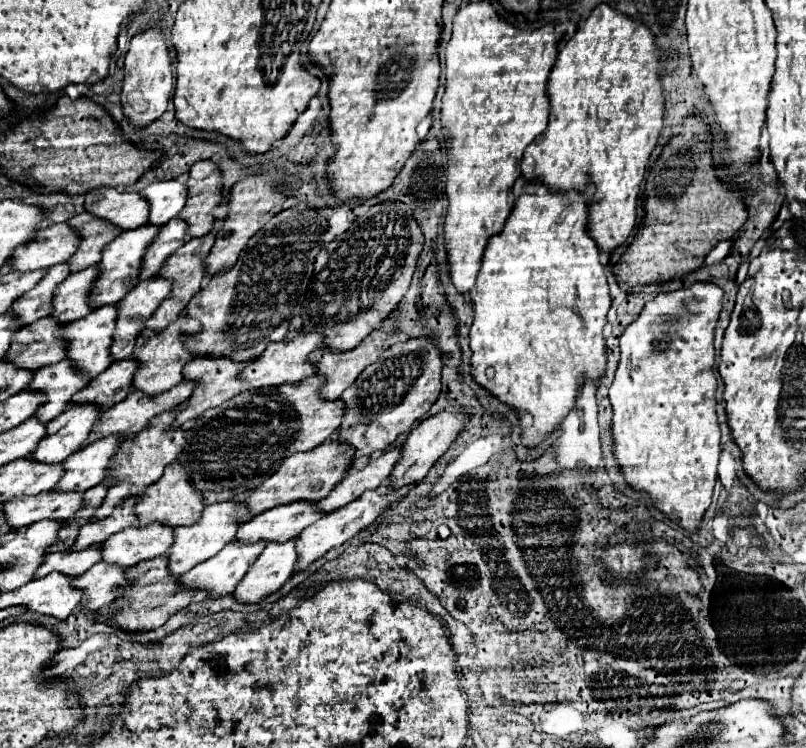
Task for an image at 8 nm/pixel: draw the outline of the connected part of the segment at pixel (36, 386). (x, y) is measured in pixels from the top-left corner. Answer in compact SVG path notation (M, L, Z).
M60 361L58 365L46 365L38 369L26 387L28 391L40 391L44 393L44 403L36 409L34 417L40 423L48 423L60 413L66 411L70 405L70 397L84 389L84 385L90 383L86 375L80 375L74 367L70 367L70 361Z

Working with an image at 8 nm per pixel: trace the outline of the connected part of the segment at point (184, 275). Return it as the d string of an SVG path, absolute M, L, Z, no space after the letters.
M216 227L212 229L212 233L208 233L206 237L196 237L196 239L190 239L188 243L184 243L180 249L176 249L168 261L162 265L162 269L158 271L156 277L162 277L162 279L168 279L172 281L172 291L170 295L160 303L160 307L154 311L154 315L146 321L146 327L160 333L164 331L172 321L176 321L180 317L180 313L186 309L190 297L194 297L194 293L200 291L200 283L202 279L206 277L206 269L204 269L204 259L206 259L206 253L210 251L210 247L214 245L214 237L216 237Z

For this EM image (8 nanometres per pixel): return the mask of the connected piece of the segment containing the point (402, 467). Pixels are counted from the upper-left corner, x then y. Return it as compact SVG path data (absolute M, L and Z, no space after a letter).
M440 413L440 415L434 415L426 421L422 421L418 427L414 427L402 445L402 457L398 459L396 467L392 469L392 473L388 477L388 485L392 489L400 489L404 485L420 483L426 477L428 469L448 451L448 447L454 443L456 435L462 431L462 427L466 423L468 421L466 421L464 413Z

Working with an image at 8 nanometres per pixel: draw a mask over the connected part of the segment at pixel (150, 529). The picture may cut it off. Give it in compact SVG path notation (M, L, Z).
M146 525L114 533L100 545L102 561L126 569L140 561L160 557L170 549L170 541L174 541L172 531L166 525Z

